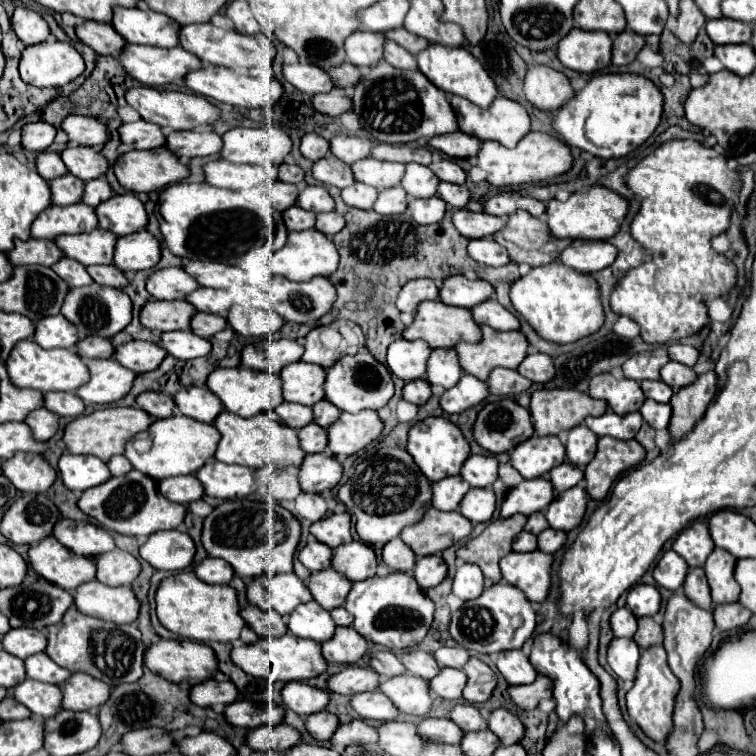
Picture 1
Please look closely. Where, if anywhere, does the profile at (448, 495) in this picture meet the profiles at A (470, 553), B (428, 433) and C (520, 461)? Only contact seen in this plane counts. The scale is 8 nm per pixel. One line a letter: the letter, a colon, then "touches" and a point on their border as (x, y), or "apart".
A: apart
B: touches (444, 477)
C: apart

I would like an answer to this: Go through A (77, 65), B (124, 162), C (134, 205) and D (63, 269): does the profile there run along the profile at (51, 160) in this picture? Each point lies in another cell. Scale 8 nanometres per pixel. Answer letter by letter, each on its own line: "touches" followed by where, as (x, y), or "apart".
A: apart
B: apart
C: apart
D: apart

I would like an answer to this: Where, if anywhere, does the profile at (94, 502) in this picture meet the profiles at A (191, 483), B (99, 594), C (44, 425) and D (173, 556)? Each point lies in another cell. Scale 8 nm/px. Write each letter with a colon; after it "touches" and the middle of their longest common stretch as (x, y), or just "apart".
A: touches (167, 497)
B: apart
C: apart
D: touches (161, 530)

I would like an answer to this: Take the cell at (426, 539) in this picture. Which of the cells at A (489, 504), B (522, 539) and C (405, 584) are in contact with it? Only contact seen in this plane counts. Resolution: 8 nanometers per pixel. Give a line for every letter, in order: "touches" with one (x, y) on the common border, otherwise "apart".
A: touches (466, 518)
B: apart
C: apart

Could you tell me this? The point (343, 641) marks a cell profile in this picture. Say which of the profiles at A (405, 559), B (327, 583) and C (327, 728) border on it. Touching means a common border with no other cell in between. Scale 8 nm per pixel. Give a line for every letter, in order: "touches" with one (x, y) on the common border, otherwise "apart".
A: apart
B: apart
C: apart

